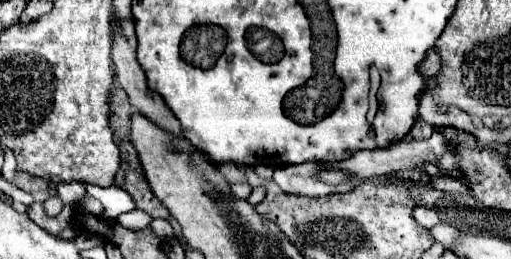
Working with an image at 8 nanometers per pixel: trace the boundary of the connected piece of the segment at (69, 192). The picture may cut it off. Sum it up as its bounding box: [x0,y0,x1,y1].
[57,181,86,205]

